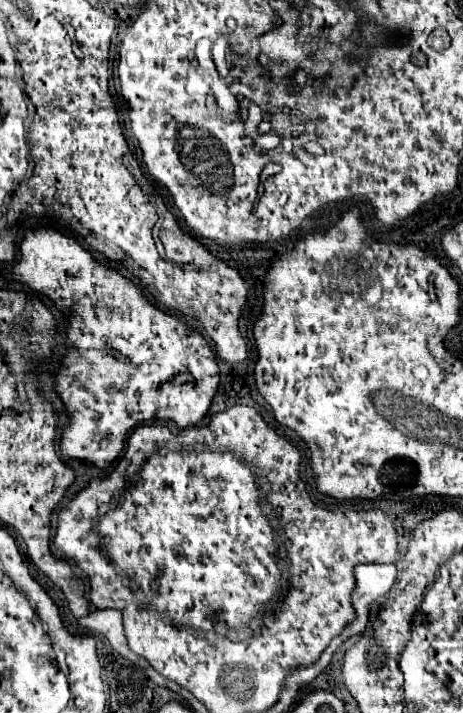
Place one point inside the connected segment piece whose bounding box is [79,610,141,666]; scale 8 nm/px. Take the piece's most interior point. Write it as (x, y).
(107, 622)

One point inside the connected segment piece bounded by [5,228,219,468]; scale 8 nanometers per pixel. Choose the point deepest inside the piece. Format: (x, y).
(129, 362)

